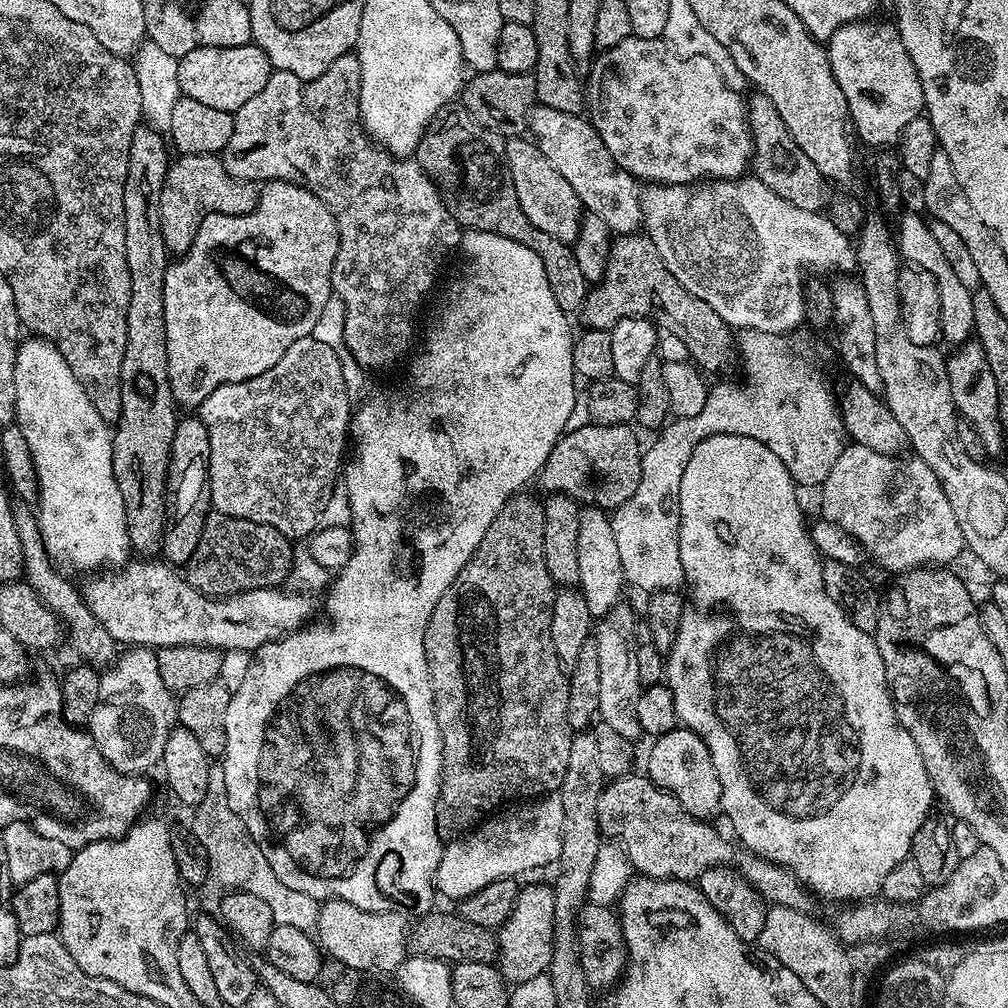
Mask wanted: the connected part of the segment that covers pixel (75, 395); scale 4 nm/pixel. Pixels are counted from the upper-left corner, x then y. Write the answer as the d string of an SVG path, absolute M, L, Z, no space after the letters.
M25 339L16 350L14 422L22 430L22 438L26 438L26 446L30 448L32 465L36 471L38 503L34 511L44 548L53 565L61 569L74 568L78 572L84 572L87 568L108 570L113 566L123 566L129 563L130 545L122 493L118 490L118 482L114 482L113 429L98 414L98 410L94 410L94 402L90 402L82 382L74 378L70 366L66 366L66 358L62 358L56 346L49 340L28 339Z

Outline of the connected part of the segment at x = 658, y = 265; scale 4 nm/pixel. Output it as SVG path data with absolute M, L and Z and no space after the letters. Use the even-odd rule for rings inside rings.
M620 234L612 241L606 274L589 291L582 317L588 328L612 329L622 318L649 315L661 329L677 336L688 350L691 363L705 373L724 372L738 360L738 340L734 329L702 298L690 294L662 262L662 254L646 234Z

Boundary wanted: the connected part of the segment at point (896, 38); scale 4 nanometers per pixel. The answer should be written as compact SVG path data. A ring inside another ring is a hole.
M853 22L850 24L843 24L837 30L837 32L832 35L828 41L826 41L826 47L828 50L828 57L830 58L830 70L834 74L834 78L838 82L838 90L842 90L842 98L846 98L846 106L848 107L848 119L850 121L851 127L854 129L855 135L858 137L860 135L860 140L864 144L869 144L872 148L880 148L876 150L888 150L891 148L888 148L891 146L899 145L900 143L900 135L902 134L902 130L906 130L906 126L909 125L910 122L914 122L914 118L918 118L923 112L924 112L924 95L922 94L922 82L918 82L918 70L914 70L914 62L910 62L910 54L906 54L906 46L902 46L902 38L900 37L900 31L896 29L895 23L888 22L888 24L872 24L876 22Z

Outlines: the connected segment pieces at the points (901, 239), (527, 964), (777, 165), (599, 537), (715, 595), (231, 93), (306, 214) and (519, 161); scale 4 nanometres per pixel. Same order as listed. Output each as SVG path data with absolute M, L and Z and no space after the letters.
M907 210L899 213L900 221L894 224L896 247L901 261L907 262L911 267L921 268L934 274L934 282L938 282L938 306L940 307L940 336L951 346L959 346L973 335L974 302L973 289L962 286L962 281L954 274L950 262L942 255L938 238L934 238L932 225L921 213Z
M524 884L510 918L498 929L498 967L509 985L515 986L547 973L556 949L555 891L544 884Z
M752 94L748 96L746 107L748 110L748 129L752 135L752 163L751 169L757 180L762 181L778 198L786 198L790 206L798 206L798 210L807 212L819 212L829 203L830 193L828 194L829 185L826 183L824 176L798 150L798 142L790 138L790 130L786 130L786 122L782 122L782 114L774 110L774 102L766 98L763 94Z
M581 507L578 522L578 590L586 598L586 606L590 606L590 614L593 618L607 617L612 609L621 603L623 596L620 595L623 594L624 588L626 589L626 581L622 570L622 557L618 554L618 542L614 542L611 519L603 508Z
M718 434L698 442L698 446L690 454L690 462L686 462L686 470L682 474L682 486L680 487L680 557L684 571L684 584L686 589L688 588L688 592L686 591L682 622L678 626L678 638L674 638L674 646L666 653L666 683L668 689L674 694L674 706L680 724L694 734L698 734L698 738L702 738L702 742L706 742L706 750L710 750L710 758L714 758L714 770L718 770L718 782L722 782L722 812L725 817L728 815L728 820L732 823L733 830L736 831L735 839L747 851L756 856L772 860L775 864L781 864L783 868L790 869L807 886L808 891L817 897L825 896L828 900L844 900L840 902L863 902L869 898L879 897L881 895L880 887L886 874L890 874L890 870L894 870L894 866L898 866L903 860L909 859L914 834L918 834L924 821L929 819L931 812L928 811L931 810L932 804L934 805L934 793L930 774L926 774L926 762L922 758L922 754L918 754L918 745L914 742L914 738L910 738L910 734L896 716L896 703L892 701L892 693L888 690L886 666L882 666L882 654L878 654L875 635L871 632L858 630L858 626L854 626L854 622L850 622L850 618L846 618L846 614L840 609L838 602L834 602L834 598L830 598L830 594L826 594L826 586L822 586L822 557L812 545L809 525L807 523L804 525L804 512L800 509L800 500L796 497L796 491L798 491L798 485L792 479L790 470L786 470L782 458L778 458L778 454L774 454L774 450L770 450L770 446L762 446L762 442L755 441L754 438L735 436L734 434Z
M249 42L242 46L226 46L225 48L199 48L190 50L190 54L179 57L178 86L181 96L194 98L194 102L203 102L217 110L226 110L235 113L266 82L272 77L272 63L266 58L266 54L256 45Z
M285 180L267 181L260 189L260 201L258 206L250 214L231 216L230 214L218 214L211 212L198 226L198 234L194 234L194 242L190 242L190 250L186 250L176 259L173 259L166 270L166 282L164 283L164 313L166 314L166 362L170 374L170 390L177 405L184 410L199 409L200 403L218 386L233 384L234 382L246 382L250 378L258 378L258 374L266 374L270 366L278 363L278 358L298 342L298 338L306 338L312 335L314 326L318 326L318 317L326 307L326 302L334 294L332 291L332 271L334 270L334 258L340 249L338 238L338 226L330 214L330 210L322 201L309 190L297 184L291 184Z
M512 138L504 145L504 157L510 170L510 178L514 182L514 194L518 194L518 206L526 213L526 218L550 234L550 238L558 238L558 242L575 245L582 219L582 205L574 186L554 170L550 158L542 154L542 150L531 139Z

